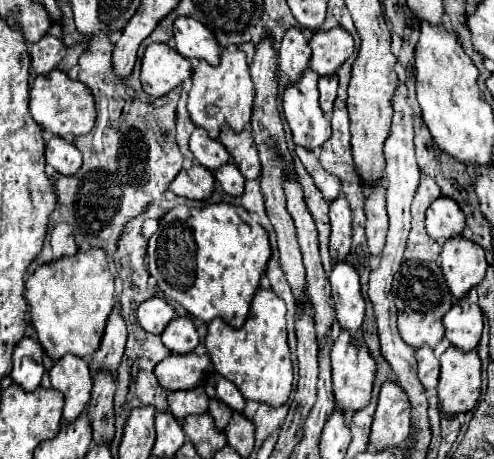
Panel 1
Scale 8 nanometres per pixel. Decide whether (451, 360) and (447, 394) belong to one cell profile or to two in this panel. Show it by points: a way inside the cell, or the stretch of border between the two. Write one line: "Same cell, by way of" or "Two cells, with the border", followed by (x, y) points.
Same cell, by way of (448, 374)

